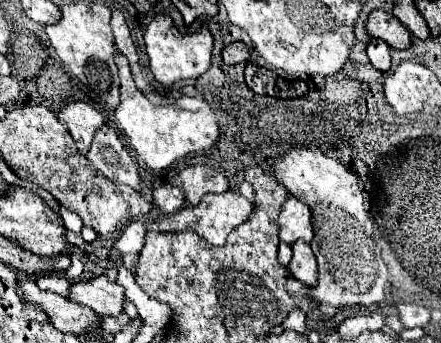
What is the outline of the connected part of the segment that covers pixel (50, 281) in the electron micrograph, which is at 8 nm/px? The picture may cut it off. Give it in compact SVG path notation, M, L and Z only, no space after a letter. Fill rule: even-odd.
M48 273L48 275L40 275L36 279L38 287L40 289L46 289L46 291L52 291L52 293L58 293L62 297L68 297L68 287L72 285L72 281L64 275L58 275L58 273Z

